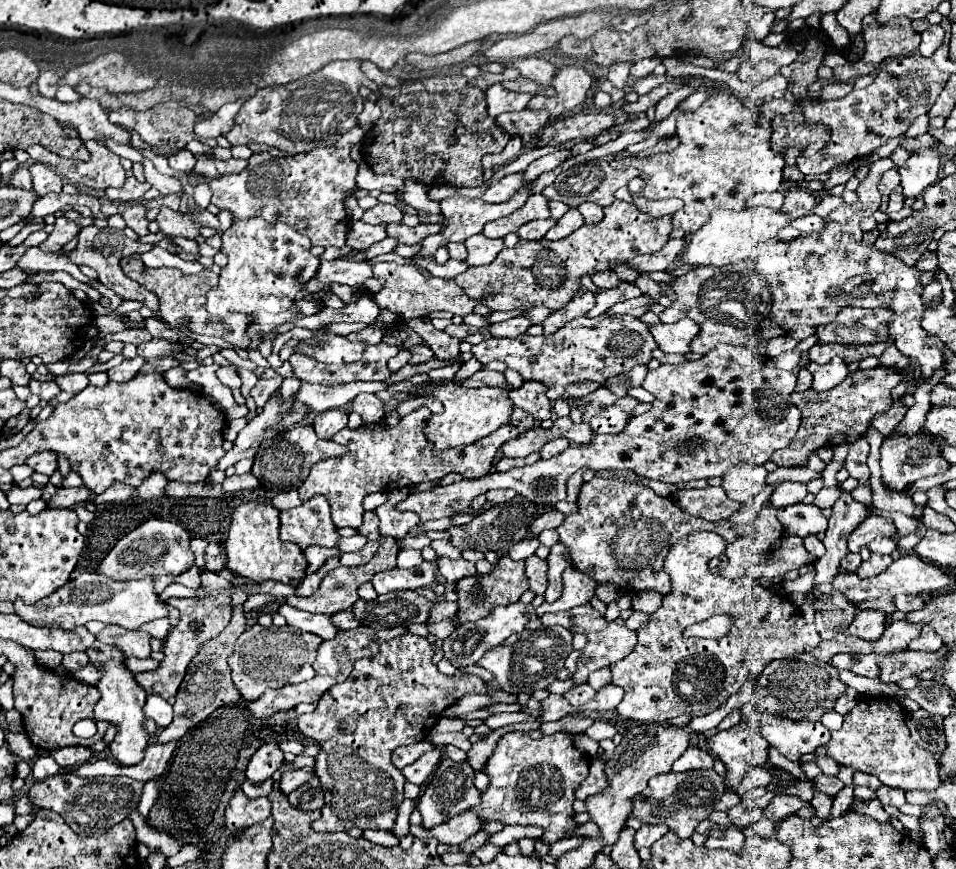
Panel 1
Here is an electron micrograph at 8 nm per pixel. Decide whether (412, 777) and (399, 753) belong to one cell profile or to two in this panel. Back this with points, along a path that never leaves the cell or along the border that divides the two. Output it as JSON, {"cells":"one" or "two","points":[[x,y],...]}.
{"cells":"two","points":[[401,770],[417,761],[421,755],[436,748]]}

